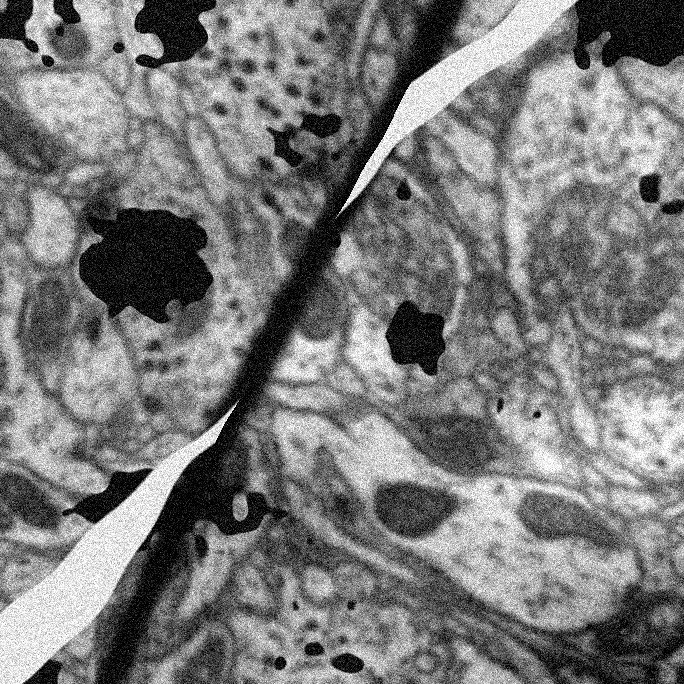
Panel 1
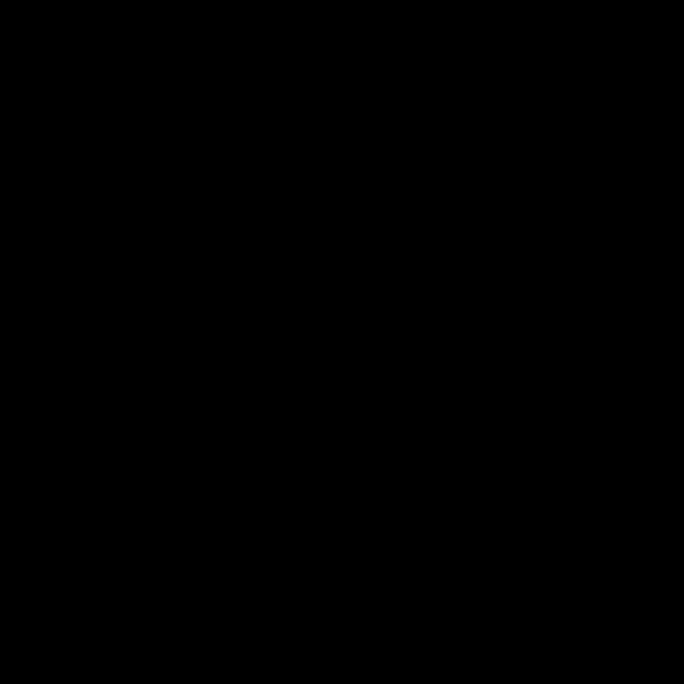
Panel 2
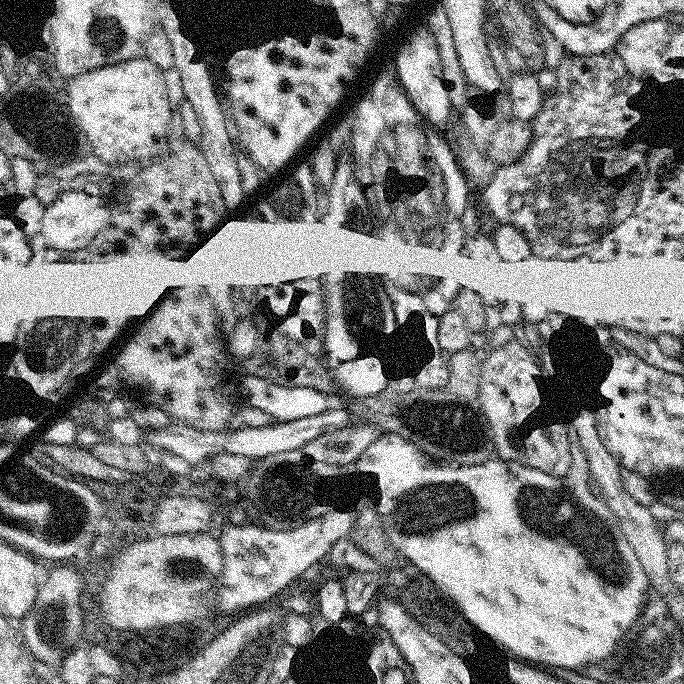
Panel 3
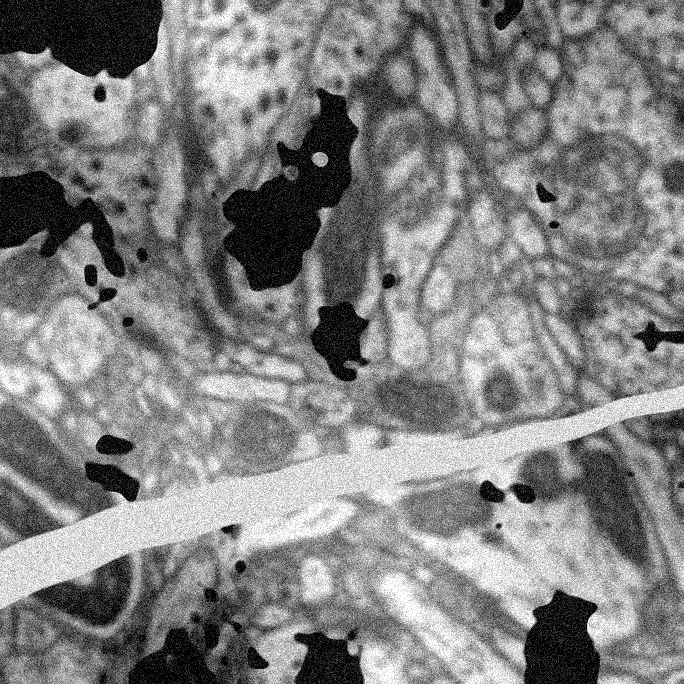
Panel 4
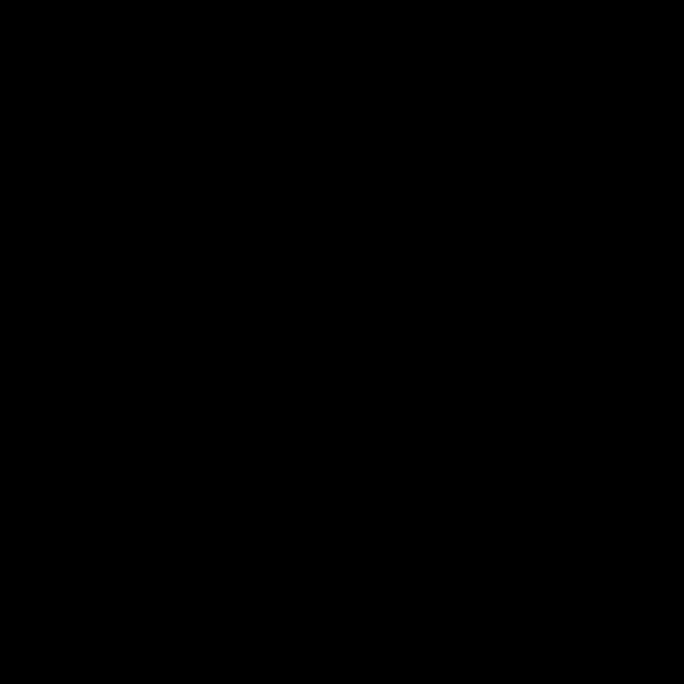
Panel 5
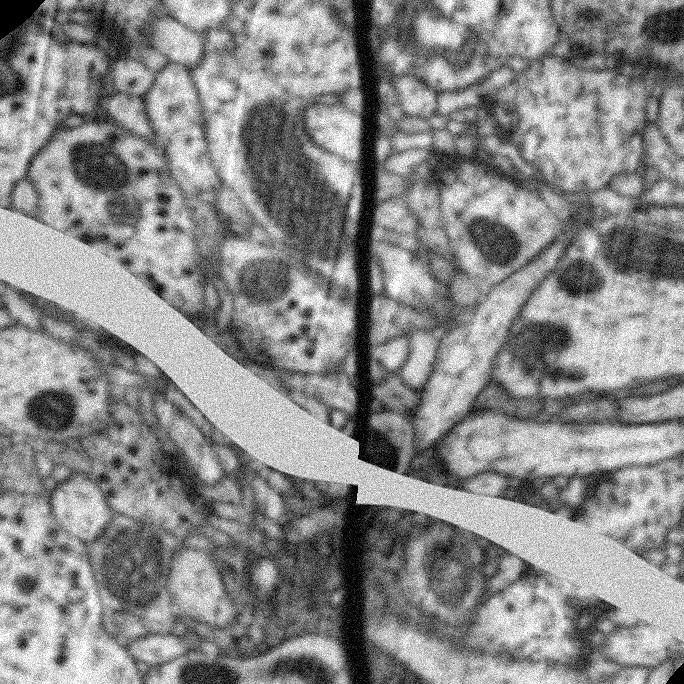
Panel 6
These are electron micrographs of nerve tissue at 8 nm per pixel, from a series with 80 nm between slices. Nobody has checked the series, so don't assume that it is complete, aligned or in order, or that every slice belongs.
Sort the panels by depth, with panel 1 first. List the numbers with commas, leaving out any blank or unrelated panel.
1, 3, 4, 6

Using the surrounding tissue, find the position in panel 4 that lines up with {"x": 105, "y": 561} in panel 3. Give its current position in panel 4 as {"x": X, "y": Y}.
{"x": 138, "y": 624}

